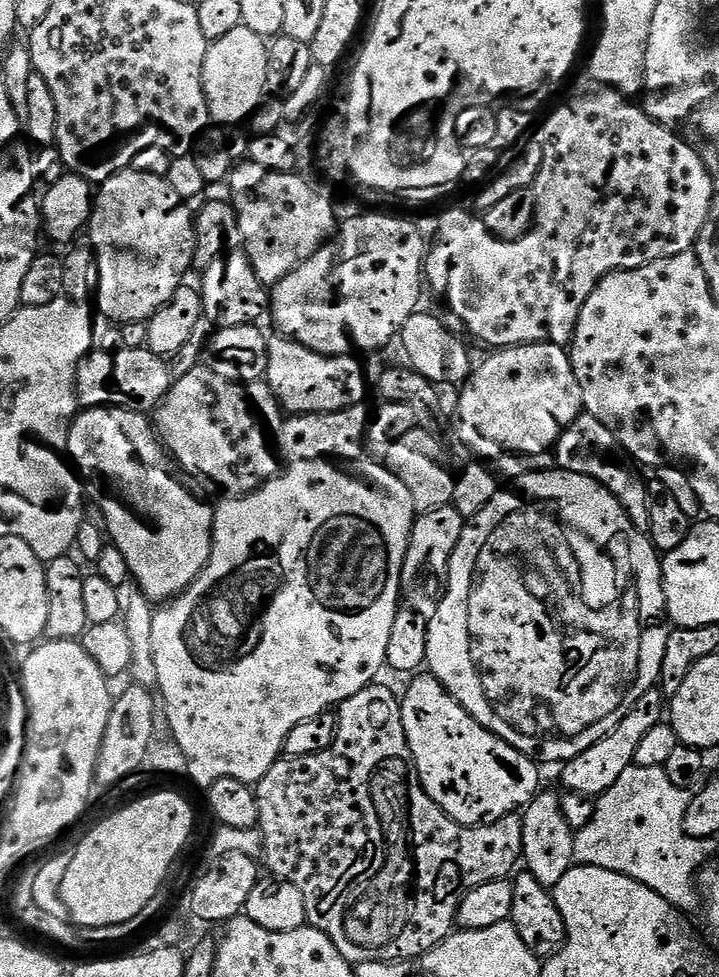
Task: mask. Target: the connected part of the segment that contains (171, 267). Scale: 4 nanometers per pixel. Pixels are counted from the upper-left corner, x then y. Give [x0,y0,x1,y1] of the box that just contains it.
[86,170,196,326]

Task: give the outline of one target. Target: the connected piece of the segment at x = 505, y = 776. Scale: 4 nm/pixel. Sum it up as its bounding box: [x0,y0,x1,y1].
[402,674,541,828]

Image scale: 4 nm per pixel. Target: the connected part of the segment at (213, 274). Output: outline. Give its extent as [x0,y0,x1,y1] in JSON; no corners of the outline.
[198,250,270,328]

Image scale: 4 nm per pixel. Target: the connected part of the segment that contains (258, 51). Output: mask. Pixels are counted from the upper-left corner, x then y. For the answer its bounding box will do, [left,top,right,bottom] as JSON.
[202,26,269,126]

